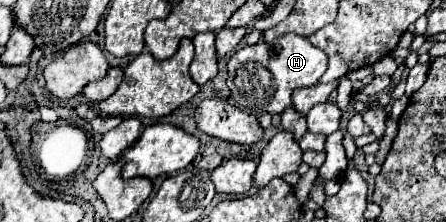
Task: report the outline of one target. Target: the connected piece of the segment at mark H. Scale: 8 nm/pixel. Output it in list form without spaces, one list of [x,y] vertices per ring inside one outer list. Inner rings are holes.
[[[282,35],[272,43],[260,41],[256,45],[238,49],[228,61],[228,87],[242,111],[248,111],[256,117],[264,113],[282,113],[286,107],[290,107],[290,95],[294,89],[318,83],[318,79],[326,71],[326,63],[326,53],[314,47],[306,37]],[[262,65],[266,65],[266,69]]]

